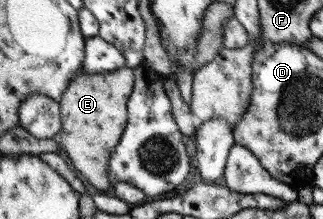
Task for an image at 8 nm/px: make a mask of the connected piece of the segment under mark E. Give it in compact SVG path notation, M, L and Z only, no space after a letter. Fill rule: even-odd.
M125 66L111 73L85 73L85 71L80 70L71 78L59 101L62 123L61 132L53 138L53 141L61 144L63 151L73 163L73 169L79 173L79 176L86 183L87 189L91 192L106 193L113 187L109 181L110 177L107 175L108 161L111 152L119 143L127 126L127 102L133 91L134 81L135 74L133 69Z

